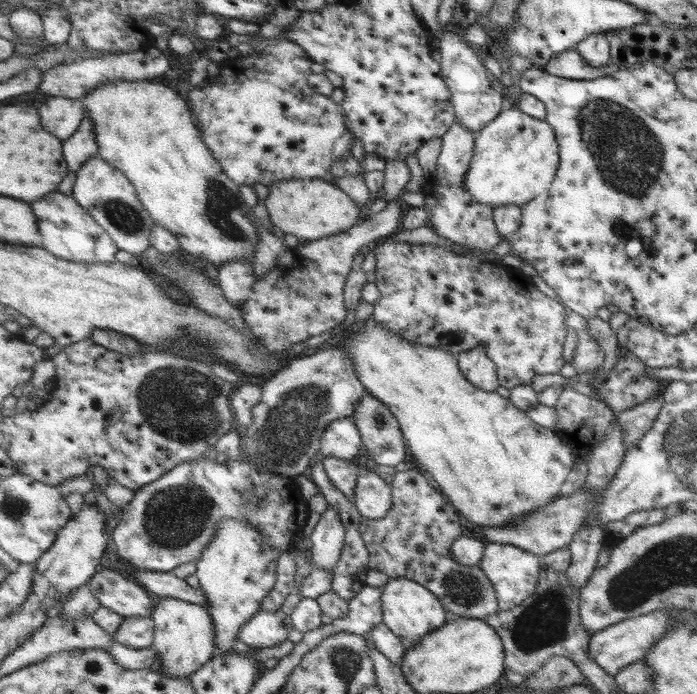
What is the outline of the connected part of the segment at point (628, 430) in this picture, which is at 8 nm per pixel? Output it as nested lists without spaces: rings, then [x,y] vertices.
[[[664,396],[650,398],[649,401],[617,413],[618,421],[624,428],[626,449],[635,446],[655,424],[664,405]]]

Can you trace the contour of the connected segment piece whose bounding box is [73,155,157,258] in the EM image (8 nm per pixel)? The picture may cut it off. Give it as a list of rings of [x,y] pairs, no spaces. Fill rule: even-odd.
[[[100,155],[91,157],[76,174],[73,196],[77,202],[111,235],[119,249],[141,258],[152,246],[152,230],[157,222],[139,200],[134,183]]]

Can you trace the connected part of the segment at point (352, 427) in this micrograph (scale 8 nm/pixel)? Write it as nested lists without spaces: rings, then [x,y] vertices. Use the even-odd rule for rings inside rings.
[[[353,418],[334,420],[323,433],[320,452],[325,457],[353,460],[363,448],[360,430]]]

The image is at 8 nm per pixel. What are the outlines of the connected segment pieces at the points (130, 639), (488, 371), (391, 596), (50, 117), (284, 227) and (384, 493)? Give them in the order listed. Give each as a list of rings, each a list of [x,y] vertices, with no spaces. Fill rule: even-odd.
[[[127,617],[114,634],[117,642],[131,648],[154,646],[155,621],[152,617]]]
[[[483,347],[459,353],[456,357],[462,373],[475,386],[486,391],[496,391],[500,387],[498,366]]]
[[[409,578],[390,579],[382,589],[384,623],[401,638],[406,649],[415,648],[426,634],[448,622],[446,608],[439,602],[439,597],[422,583]]]
[[[53,96],[38,111],[43,118],[43,126],[47,126],[47,130],[57,138],[63,138],[64,142],[77,133],[86,116],[82,99],[69,97]]]
[[[321,179],[279,181],[269,187],[265,206],[275,226],[299,241],[315,241],[348,231],[361,220],[362,208],[342,188]],[[277,212],[279,214],[273,214]]]
[[[360,467],[355,488],[356,507],[363,518],[379,520],[390,514],[394,506],[394,490],[371,467]]]

